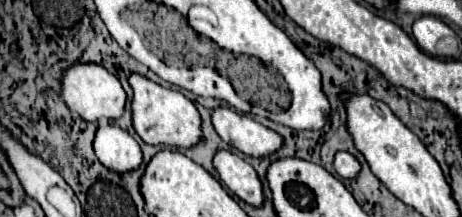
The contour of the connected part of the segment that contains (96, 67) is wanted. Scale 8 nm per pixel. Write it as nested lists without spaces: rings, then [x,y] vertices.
[[[74,64],[62,72],[62,98],[66,106],[82,116],[86,122],[100,122],[100,120],[114,120],[120,118],[126,104],[126,92],[118,78],[110,74],[100,64]]]

